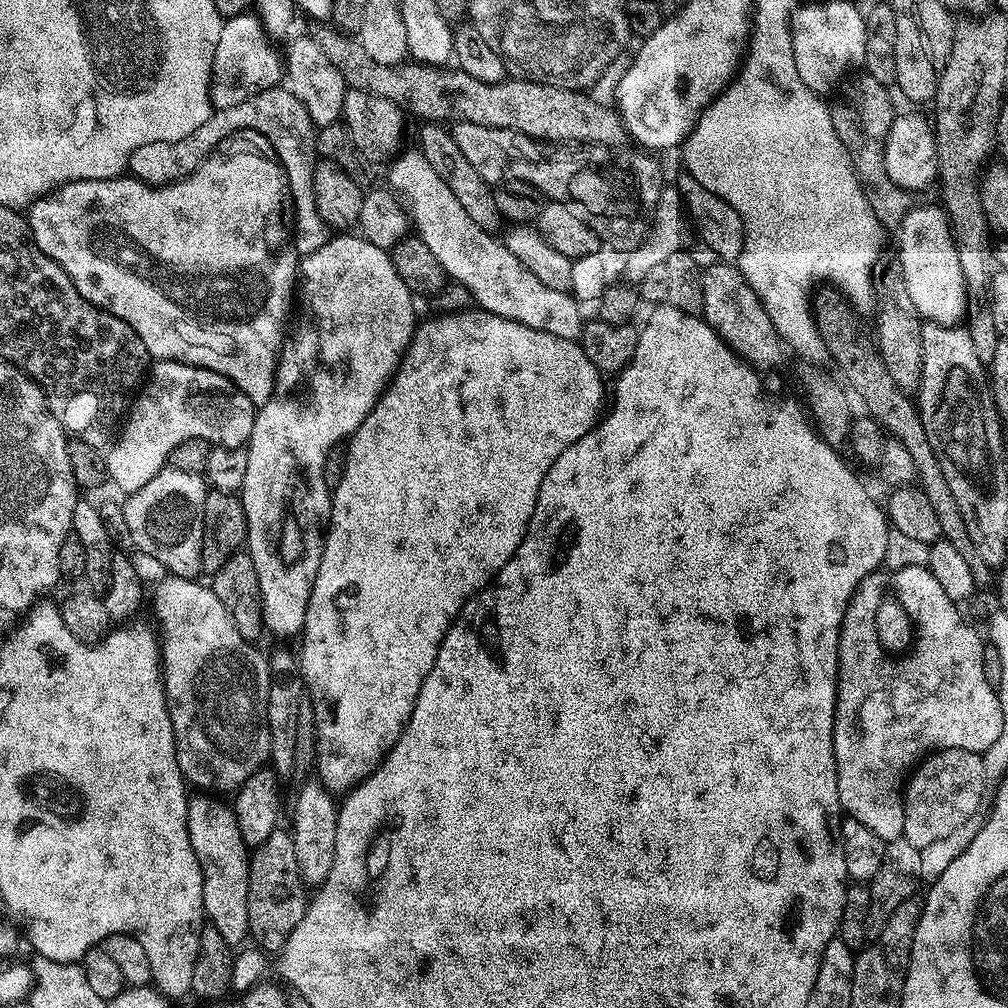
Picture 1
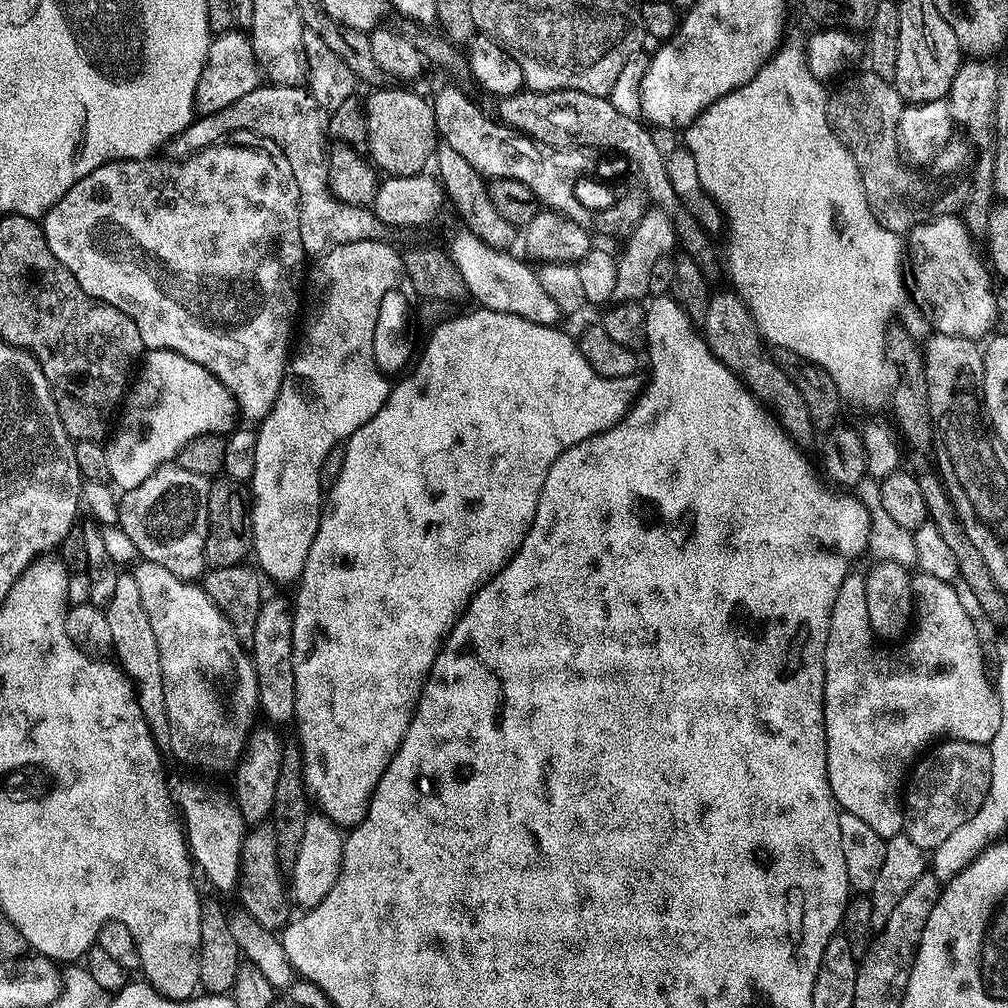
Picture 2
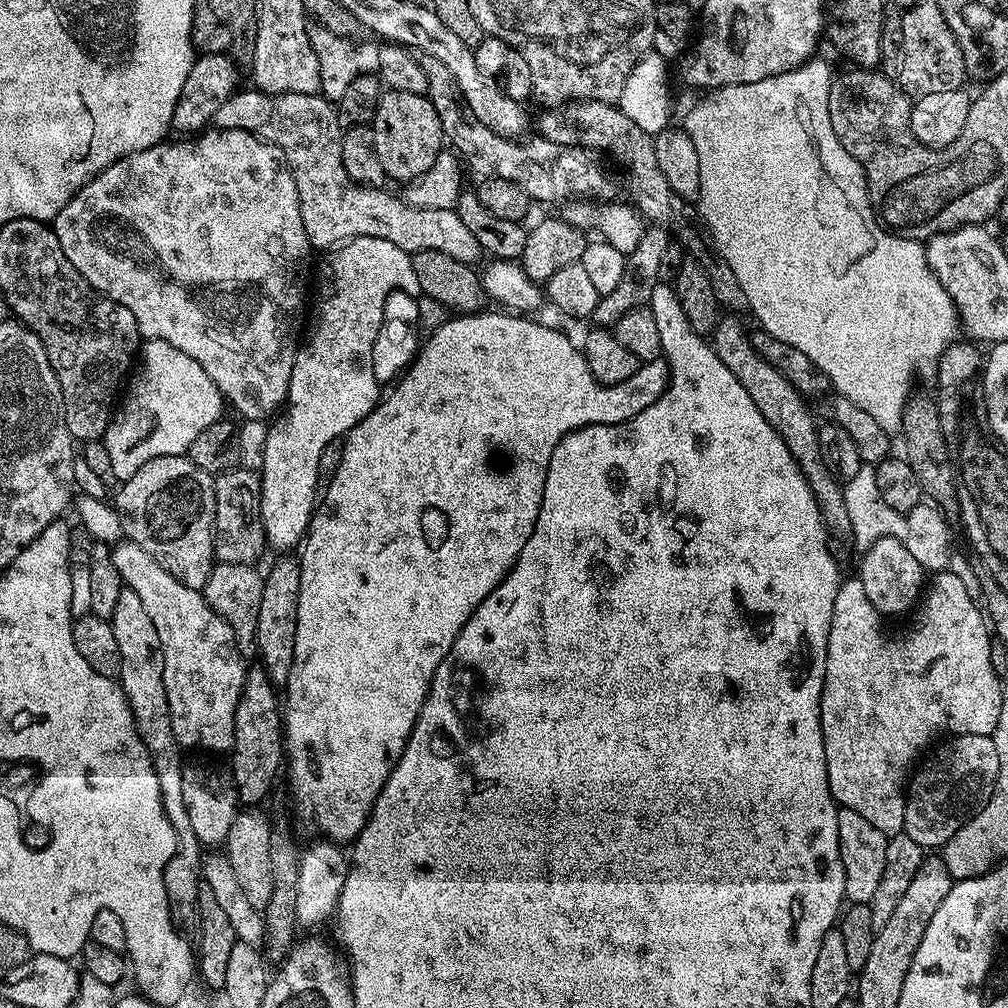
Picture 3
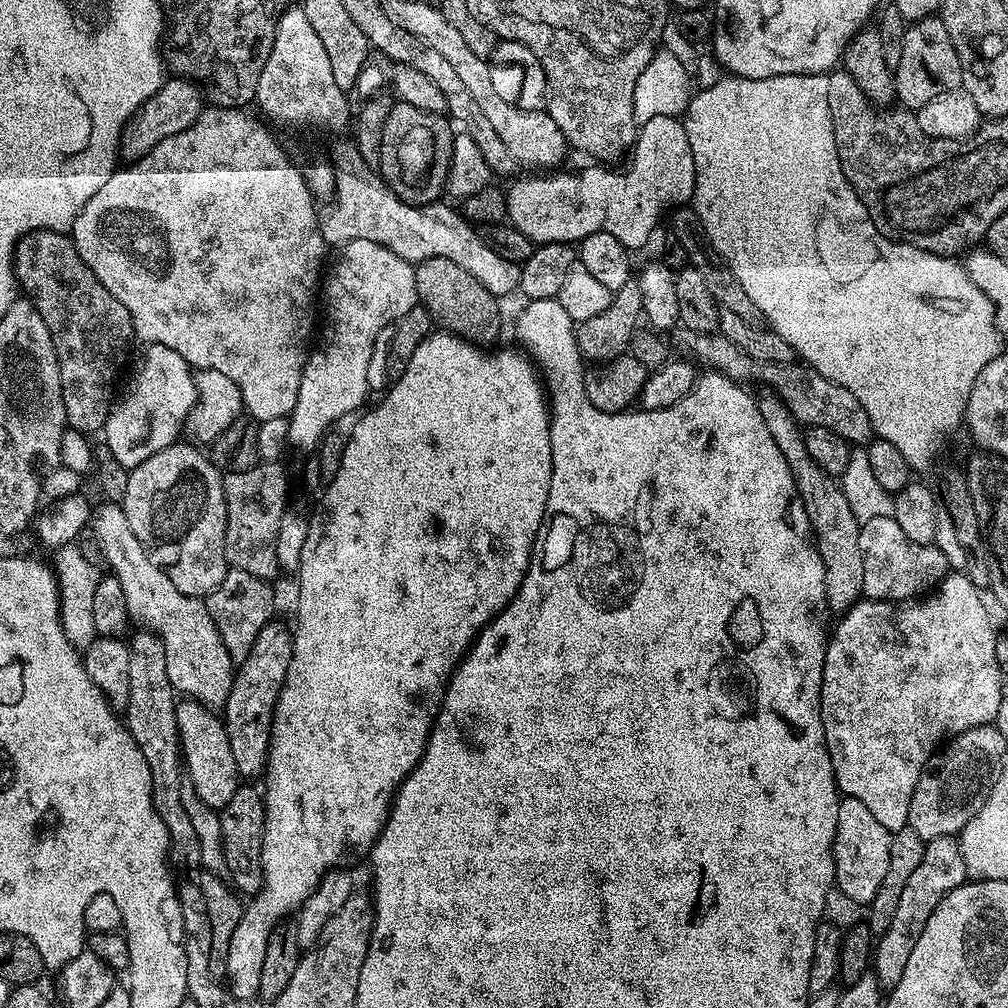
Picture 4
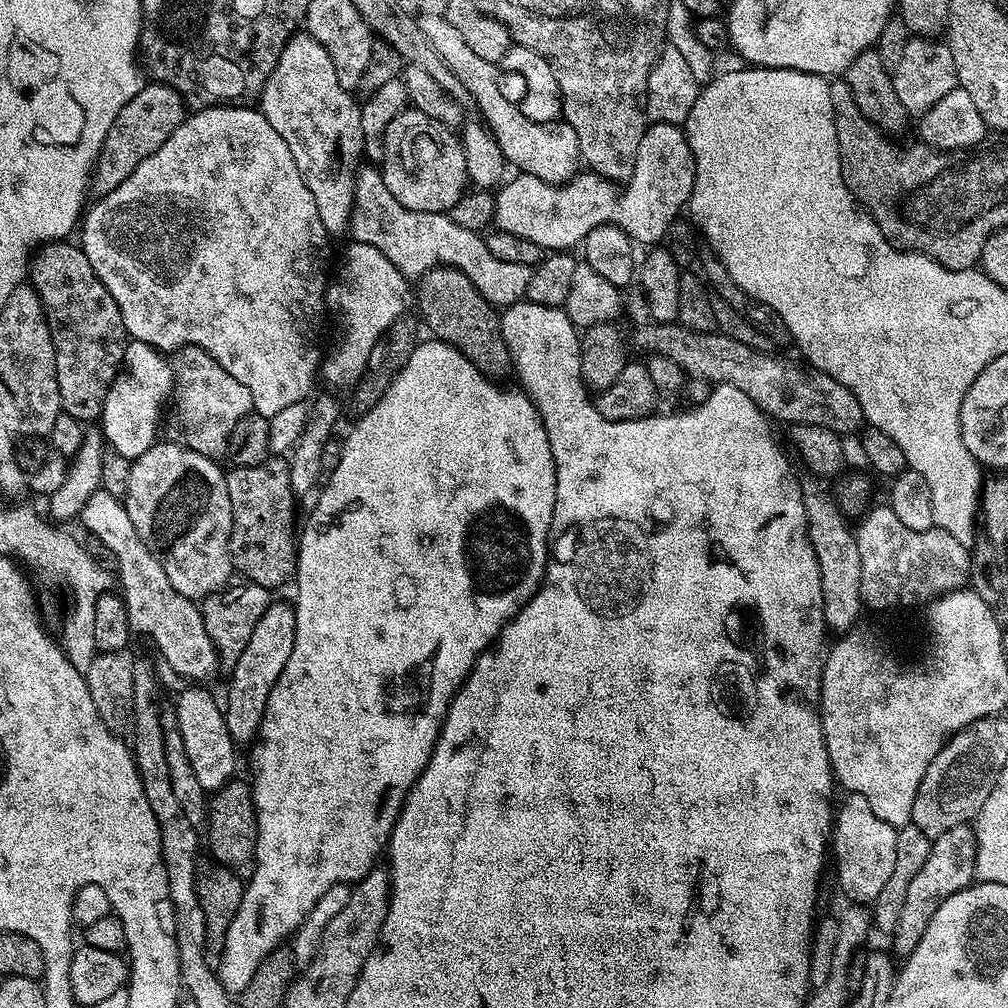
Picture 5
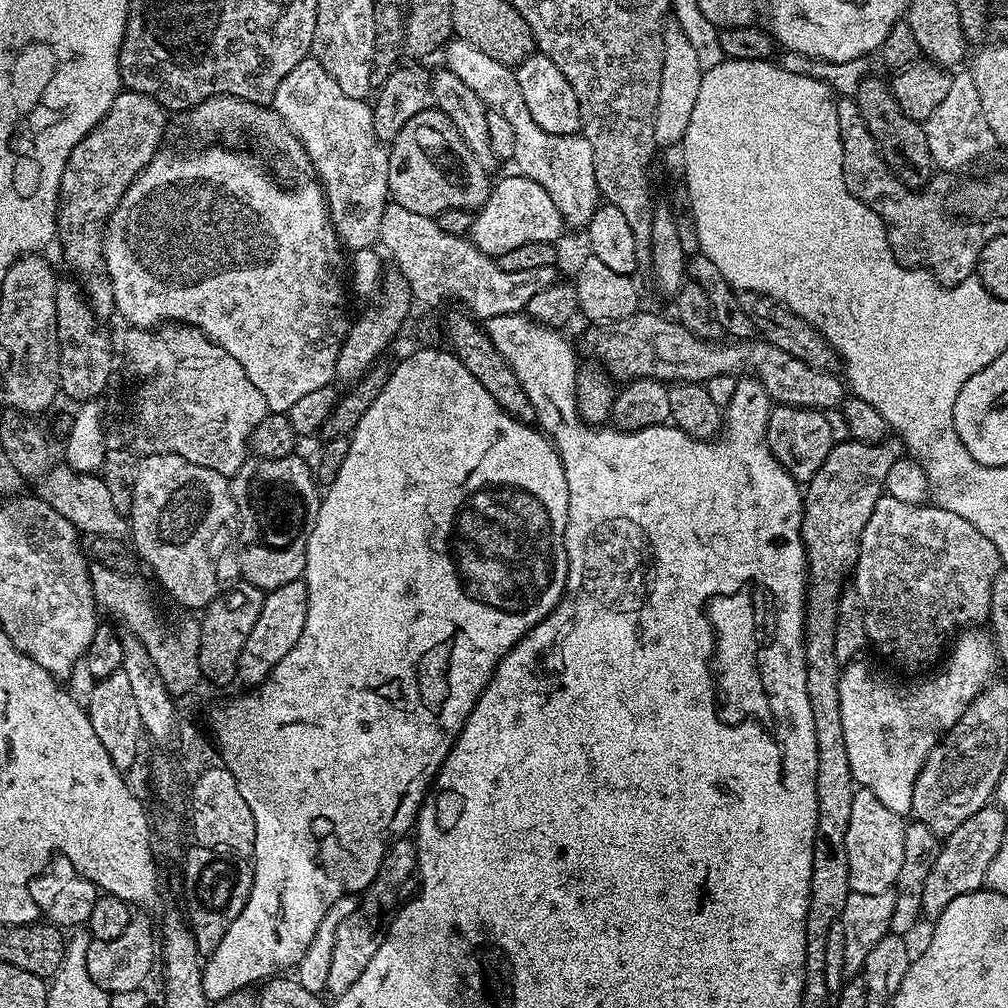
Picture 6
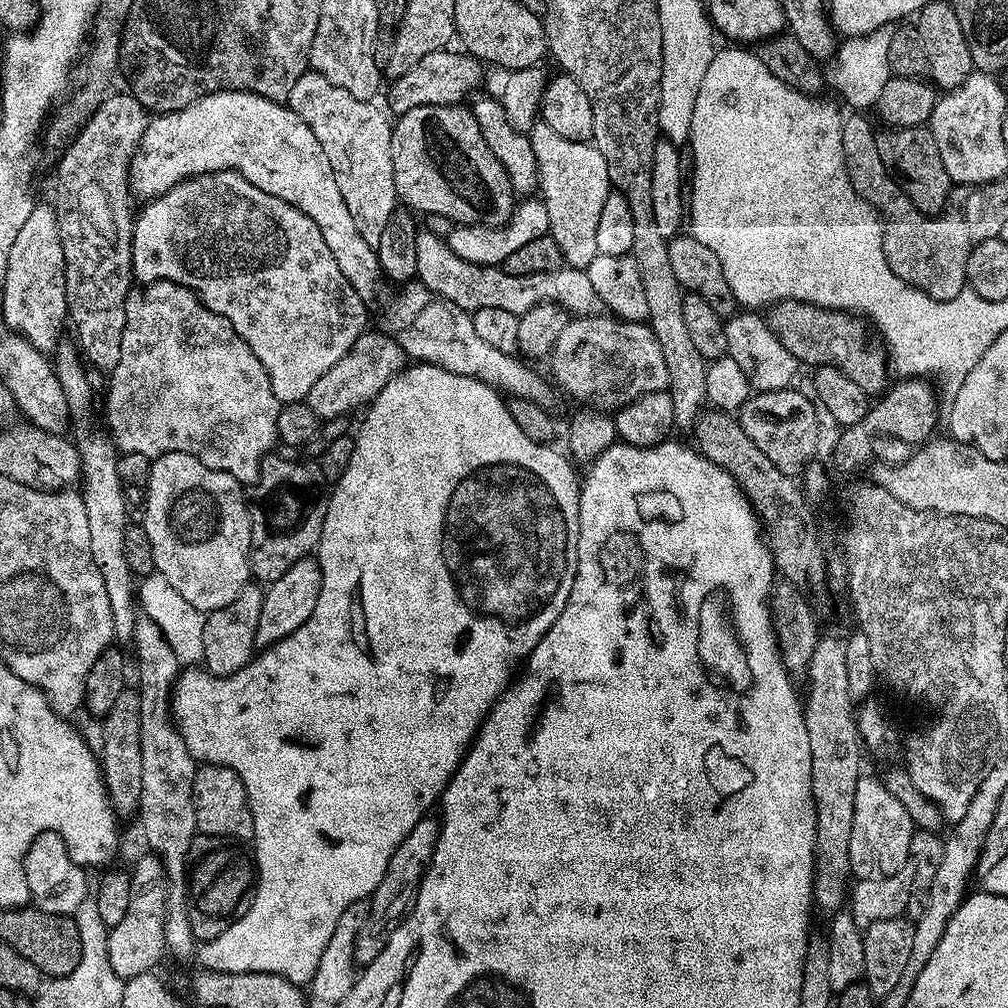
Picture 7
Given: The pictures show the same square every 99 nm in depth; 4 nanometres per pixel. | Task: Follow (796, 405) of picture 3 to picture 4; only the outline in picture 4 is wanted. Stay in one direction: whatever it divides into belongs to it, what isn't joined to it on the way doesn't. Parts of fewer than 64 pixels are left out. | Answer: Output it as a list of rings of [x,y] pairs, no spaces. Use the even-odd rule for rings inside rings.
[[[764,386],[761,389],[761,392],[755,393],[758,414],[762,414],[762,422],[766,422],[766,430],[770,430],[770,438],[774,438],[778,450],[782,450],[782,458],[786,458],[786,466],[790,466],[790,474],[794,474],[796,489],[802,498],[802,506],[806,510],[808,520],[812,524],[814,543],[822,558],[826,602],[833,613],[843,614],[864,596],[861,524],[854,518],[854,513],[846,502],[841,481],[837,477],[826,474],[826,470],[822,470],[822,466],[818,466],[814,458],[810,458],[810,450],[806,450],[804,441],[805,429],[796,421],[786,402],[771,388]]]

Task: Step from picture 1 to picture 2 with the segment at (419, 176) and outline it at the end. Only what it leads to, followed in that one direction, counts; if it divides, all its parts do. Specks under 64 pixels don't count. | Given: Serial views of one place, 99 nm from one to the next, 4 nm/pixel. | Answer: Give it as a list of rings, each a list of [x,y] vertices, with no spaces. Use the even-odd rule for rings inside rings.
[[[470,230],[463,231],[453,238],[450,255],[462,274],[467,295],[473,296],[479,307],[514,314],[539,324],[556,326],[561,323],[562,313],[558,302],[554,302],[554,298],[542,290],[542,282],[538,282],[533,265],[523,264],[518,257],[512,256],[516,254],[511,251],[482,242],[482,238]]]

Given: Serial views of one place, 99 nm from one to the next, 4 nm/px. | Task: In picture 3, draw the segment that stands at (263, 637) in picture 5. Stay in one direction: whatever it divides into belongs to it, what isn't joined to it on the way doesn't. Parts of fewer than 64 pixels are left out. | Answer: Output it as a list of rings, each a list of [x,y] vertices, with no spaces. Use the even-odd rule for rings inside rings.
[[[249,667],[244,678],[242,698],[234,718],[234,746],[230,753],[230,775],[236,787],[236,798],[244,806],[260,806],[272,792],[276,775],[281,775],[286,760],[282,702],[276,698],[278,688],[272,684],[263,667]]]

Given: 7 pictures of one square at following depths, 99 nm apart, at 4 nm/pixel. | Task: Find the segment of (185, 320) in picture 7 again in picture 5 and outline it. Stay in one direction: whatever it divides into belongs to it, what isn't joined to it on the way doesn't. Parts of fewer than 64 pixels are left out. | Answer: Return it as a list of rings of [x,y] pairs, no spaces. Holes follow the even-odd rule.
[[[200,348],[179,349],[170,365],[175,376],[174,395],[170,401],[172,432],[176,435],[173,437],[191,452],[223,457],[228,451],[228,439],[234,426],[253,411],[250,390]]]

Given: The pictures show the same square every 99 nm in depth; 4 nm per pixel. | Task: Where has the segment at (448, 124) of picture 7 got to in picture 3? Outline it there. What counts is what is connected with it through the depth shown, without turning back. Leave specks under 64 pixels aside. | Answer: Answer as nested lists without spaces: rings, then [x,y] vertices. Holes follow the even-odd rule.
[[[385,91],[374,104],[375,115],[370,120],[370,127],[374,133],[374,143],[378,162],[382,162],[382,170],[389,181],[402,180],[411,182],[426,174],[434,165],[441,149],[445,147],[446,137],[444,127],[438,118],[438,110],[434,110],[431,99],[427,95],[406,94],[405,92]]]

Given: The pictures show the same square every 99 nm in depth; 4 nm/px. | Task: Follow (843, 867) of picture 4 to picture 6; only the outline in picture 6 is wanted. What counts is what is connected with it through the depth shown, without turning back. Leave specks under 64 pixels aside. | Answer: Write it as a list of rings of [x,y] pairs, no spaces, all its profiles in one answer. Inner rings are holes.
[[[862,787],[855,789],[845,844],[851,891],[858,894],[882,894],[895,885],[902,870],[905,823],[905,817],[894,814],[894,810],[886,810],[886,806],[882,806],[882,802],[878,802],[870,790]]]

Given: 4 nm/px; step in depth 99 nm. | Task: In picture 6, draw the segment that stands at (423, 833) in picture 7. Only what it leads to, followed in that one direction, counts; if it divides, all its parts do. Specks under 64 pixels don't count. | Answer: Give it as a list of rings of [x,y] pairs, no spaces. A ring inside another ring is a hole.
[[[411,839],[397,840],[382,858],[382,866],[374,882],[370,882],[370,886],[359,897],[354,914],[350,914],[338,925],[338,934],[334,934],[334,951],[330,957],[330,974],[326,977],[327,991],[332,992],[333,997],[350,990],[350,986],[358,982],[370,958],[374,958],[374,954],[378,954],[378,946],[382,946],[390,917],[417,891],[416,854],[416,846]]]

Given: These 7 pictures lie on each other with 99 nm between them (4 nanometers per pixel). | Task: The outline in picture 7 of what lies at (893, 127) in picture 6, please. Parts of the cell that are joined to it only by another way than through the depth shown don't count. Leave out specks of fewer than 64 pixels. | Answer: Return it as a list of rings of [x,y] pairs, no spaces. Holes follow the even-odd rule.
[[[924,126],[885,127],[883,131],[876,132],[876,145],[888,175],[896,180],[896,185],[908,195],[923,216],[941,215],[948,208],[948,195],[954,185],[950,174],[946,174],[946,166],[942,166],[942,154],[938,154],[938,142],[934,142],[931,131]]]

